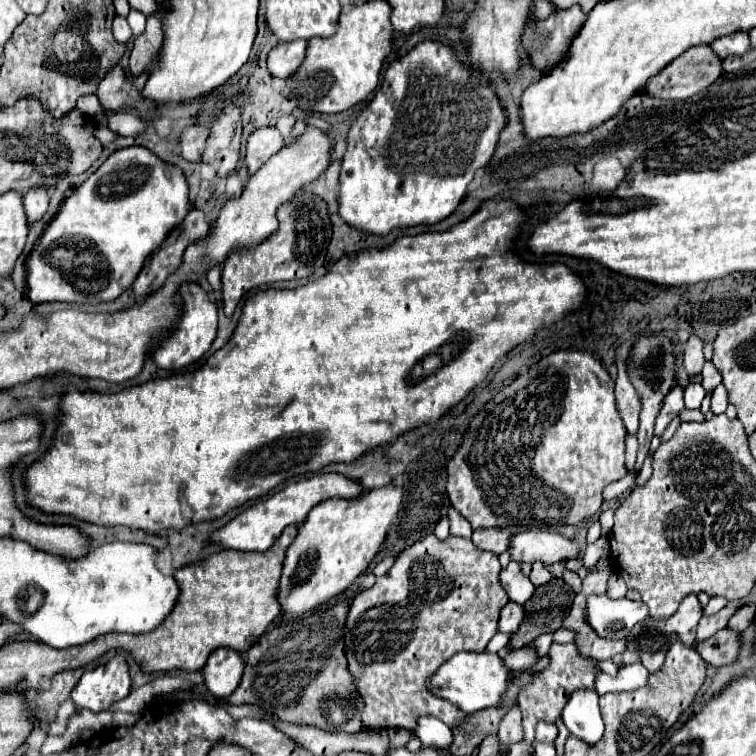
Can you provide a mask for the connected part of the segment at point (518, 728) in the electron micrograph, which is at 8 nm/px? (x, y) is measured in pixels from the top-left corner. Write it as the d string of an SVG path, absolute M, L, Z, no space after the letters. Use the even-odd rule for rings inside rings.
M514 704L508 714L502 718L500 722L500 742L504 742L504 746L510 746L512 742L518 742L524 738L522 734L522 714L520 714L520 706Z

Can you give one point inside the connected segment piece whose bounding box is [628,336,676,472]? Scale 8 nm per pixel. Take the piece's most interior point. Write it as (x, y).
(652, 366)

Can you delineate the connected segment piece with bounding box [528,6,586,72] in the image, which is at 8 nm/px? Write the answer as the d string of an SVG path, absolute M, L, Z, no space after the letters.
M570 6L566 10L554 10L550 18L536 22L536 28L546 28L550 34L550 42L546 44L546 52L536 52L534 48L528 50L528 58L532 66L540 72L550 72L556 62L560 62L576 38L580 26L584 24L586 14L580 10L580 6Z

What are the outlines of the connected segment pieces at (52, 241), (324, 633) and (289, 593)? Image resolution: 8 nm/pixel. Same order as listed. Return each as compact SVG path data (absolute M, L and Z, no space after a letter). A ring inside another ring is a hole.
M144 146L120 148L62 202L56 218L48 224L28 258L28 298L32 304L74 302L100 304L116 300L128 290L144 260L162 246L172 228L176 228L190 210L188 182L180 168L162 162Z
M354 596L342 598L326 610L316 610L310 616L304 616L294 624L274 626L270 632L262 634L260 640L246 654L246 670L244 670L240 686L228 698L216 698L206 689L194 690L194 697L212 705L224 702L256 704L260 708L270 708L274 716L278 716L284 722L292 722L292 724L314 724L330 732L360 732L362 730L360 716L362 716L364 702L360 694L356 692L354 678L348 672L348 660L344 652L344 626L346 626L348 606L352 598Z
M386 484L382 488L364 488L354 500L330 498L314 506L286 552L278 592L282 612L286 612L284 618L310 612L318 604L344 592L380 550L388 526L398 516L400 502L402 488Z

